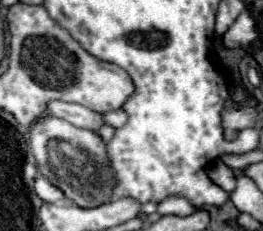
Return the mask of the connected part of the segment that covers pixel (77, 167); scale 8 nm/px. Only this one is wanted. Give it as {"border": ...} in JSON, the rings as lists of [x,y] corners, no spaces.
{"border":[[[44,116],[30,128],[28,144],[36,156],[42,176],[64,190],[64,196],[72,204],[80,208],[92,208],[114,200],[112,186],[116,184],[116,174],[112,174],[112,166],[108,166],[106,144],[98,132],[76,128],[62,118]]]}

